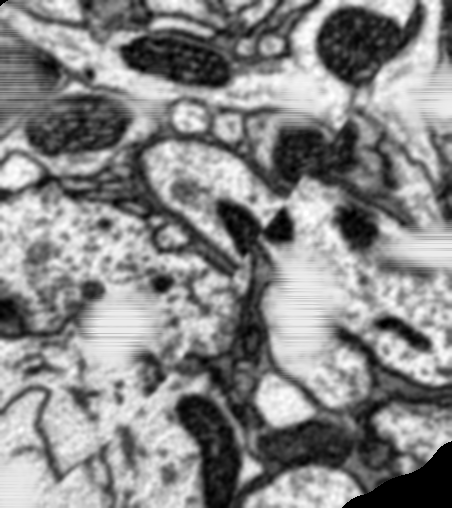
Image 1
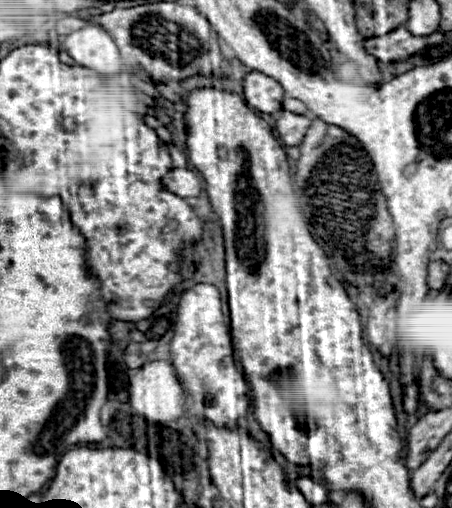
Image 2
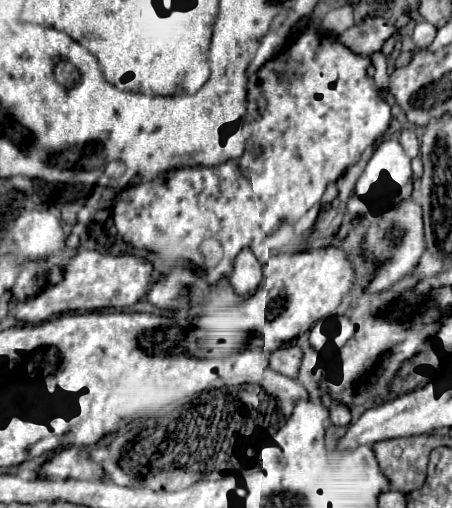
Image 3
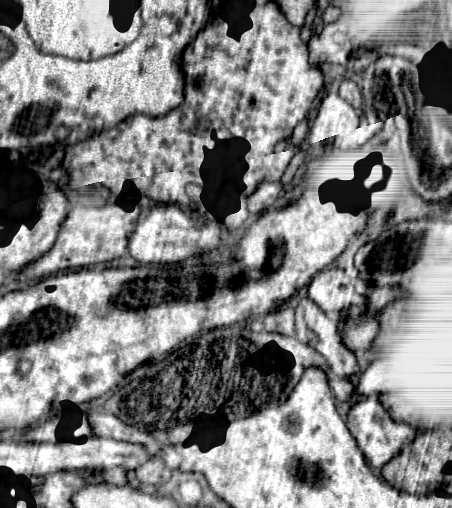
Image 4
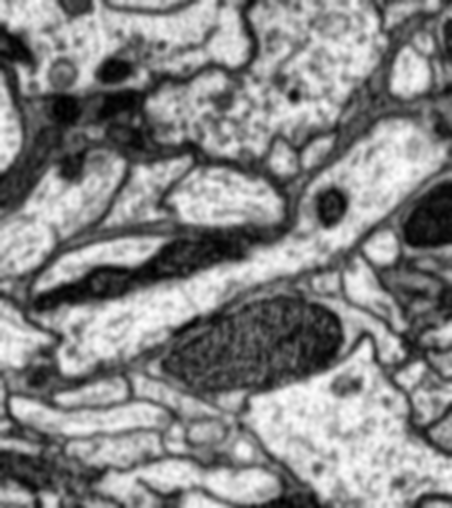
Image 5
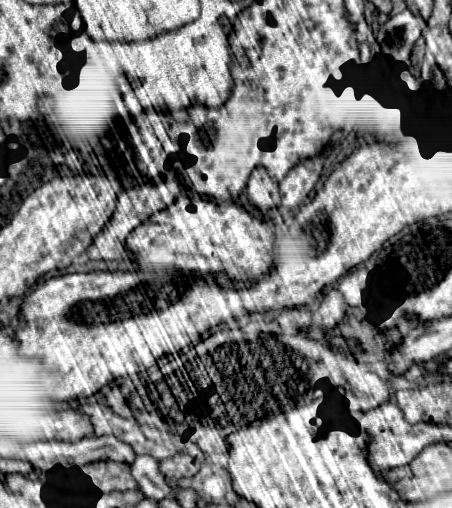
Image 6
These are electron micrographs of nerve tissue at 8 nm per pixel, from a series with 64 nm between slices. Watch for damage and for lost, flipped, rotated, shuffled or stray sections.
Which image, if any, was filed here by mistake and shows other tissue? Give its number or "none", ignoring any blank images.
none

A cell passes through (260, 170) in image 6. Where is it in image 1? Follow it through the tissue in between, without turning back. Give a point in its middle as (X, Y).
(172, 236)

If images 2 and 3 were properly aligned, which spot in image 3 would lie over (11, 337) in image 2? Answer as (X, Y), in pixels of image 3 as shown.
(106, 95)

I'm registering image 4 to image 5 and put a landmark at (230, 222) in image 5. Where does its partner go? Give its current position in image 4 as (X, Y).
(179, 261)

